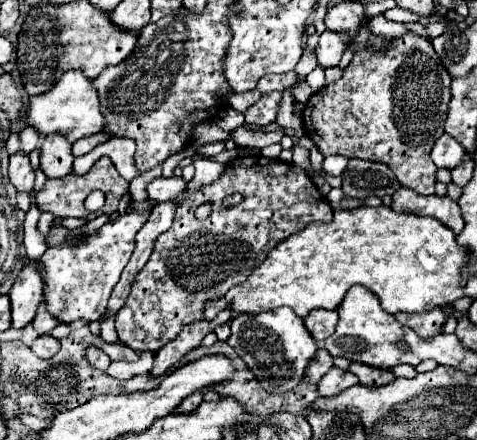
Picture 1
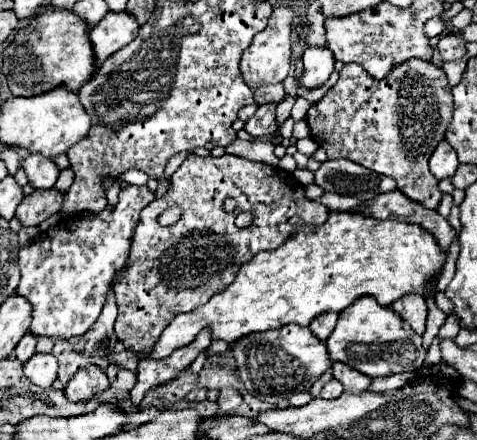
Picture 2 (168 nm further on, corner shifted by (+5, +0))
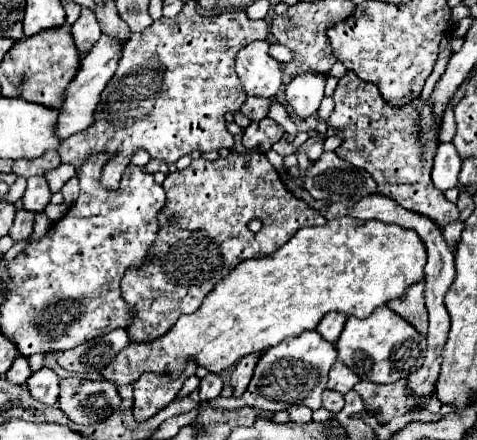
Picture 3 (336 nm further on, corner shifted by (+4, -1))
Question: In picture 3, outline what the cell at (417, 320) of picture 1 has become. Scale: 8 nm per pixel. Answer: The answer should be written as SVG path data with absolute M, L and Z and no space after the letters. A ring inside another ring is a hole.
M417 282L407 288L407 292L387 304L389 310L399 314L403 320L407 320L415 330L423 336L427 336L427 308L425 308L425 284Z

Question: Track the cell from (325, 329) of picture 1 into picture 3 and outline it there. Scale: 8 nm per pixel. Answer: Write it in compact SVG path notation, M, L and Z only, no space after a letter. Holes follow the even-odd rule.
M329 312L329 314L321 320L321 324L317 326L317 332L319 332L325 340L329 340L329 342L333 344L333 342L339 338L345 320L347 320L347 314L343 314L343 312Z

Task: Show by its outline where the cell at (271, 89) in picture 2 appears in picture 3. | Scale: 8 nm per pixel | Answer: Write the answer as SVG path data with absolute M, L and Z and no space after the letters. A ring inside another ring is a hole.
M247 98L247 102L241 106L241 114L245 114L249 120L261 120L265 118L269 110L269 100L261 100L261 98Z

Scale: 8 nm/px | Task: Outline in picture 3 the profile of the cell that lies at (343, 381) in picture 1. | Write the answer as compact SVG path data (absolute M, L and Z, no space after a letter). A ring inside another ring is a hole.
M325 390L323 392L323 408L327 408L329 412L341 412L343 410L343 394L333 392L333 390Z

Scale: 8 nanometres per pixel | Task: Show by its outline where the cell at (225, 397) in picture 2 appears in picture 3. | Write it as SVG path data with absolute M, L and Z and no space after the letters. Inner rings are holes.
M253 352L253 354L245 356L245 358L235 366L235 370L233 370L233 374L231 374L231 386L235 388L235 394L233 394L233 396L241 396L241 394L247 390L247 386L249 386L249 382L251 382L251 376L253 376L253 370L255 370L257 360L261 358L261 354L263 354L263 352Z

